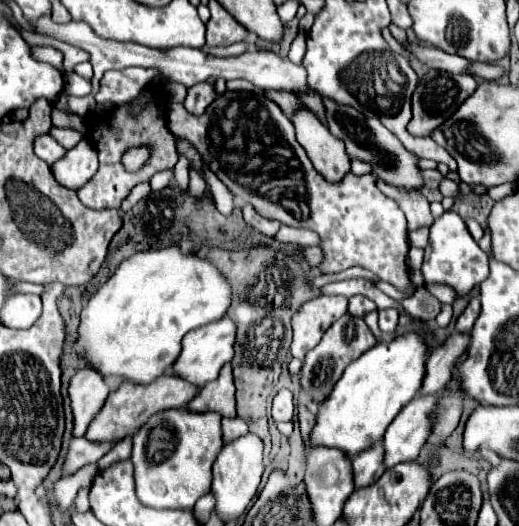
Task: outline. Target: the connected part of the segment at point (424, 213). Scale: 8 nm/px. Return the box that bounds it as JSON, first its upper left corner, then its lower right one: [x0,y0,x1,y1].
[376,178,432,230]

